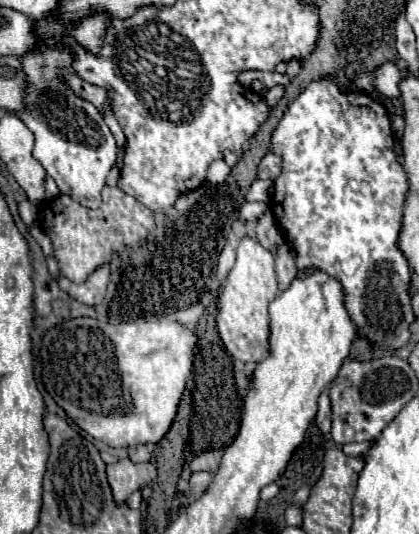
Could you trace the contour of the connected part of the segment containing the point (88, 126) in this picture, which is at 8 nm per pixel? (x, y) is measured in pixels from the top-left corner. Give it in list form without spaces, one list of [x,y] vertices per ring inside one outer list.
[[[39,21],[37,31],[41,35],[41,45],[21,59],[27,73],[27,89],[25,109],[19,113],[19,119],[35,135],[33,157],[45,167],[47,175],[55,179],[61,193],[67,193],[87,209],[97,209],[101,205],[105,179],[115,165],[115,139],[99,111],[85,99],[73,95],[59,77],[73,61],[73,57],[59,45],[59,37],[69,33],[69,27],[61,27],[61,23],[53,21]]]

